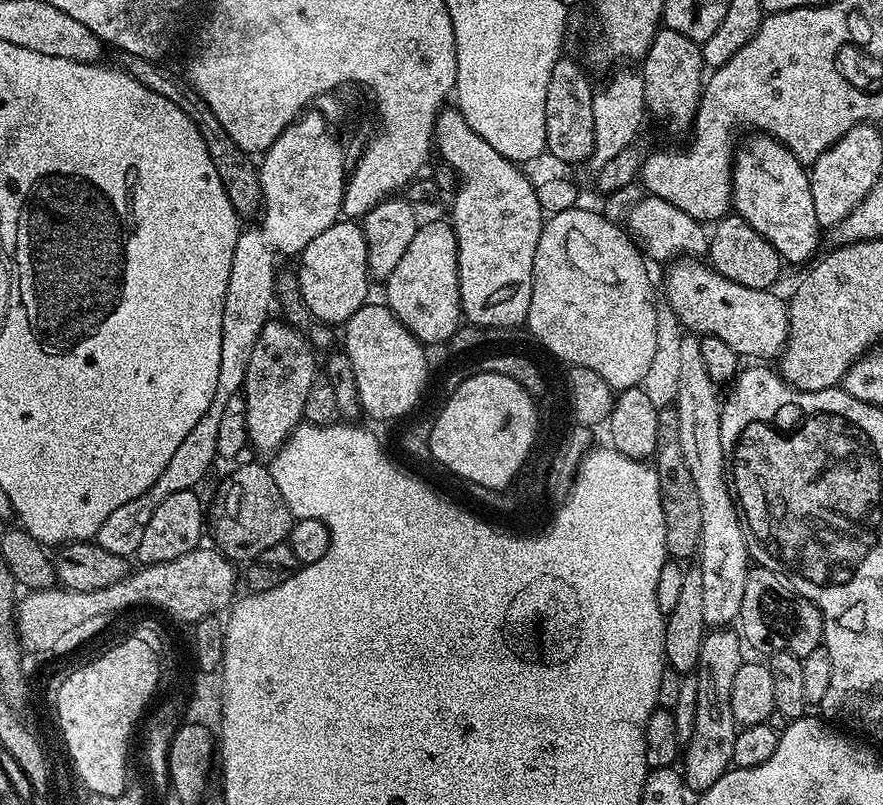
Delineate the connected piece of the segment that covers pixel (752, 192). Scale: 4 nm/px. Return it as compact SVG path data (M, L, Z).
M752 134L749 140L739 141L732 161L732 208L774 246L781 261L807 265L817 255L822 229L814 214L809 169L773 136Z

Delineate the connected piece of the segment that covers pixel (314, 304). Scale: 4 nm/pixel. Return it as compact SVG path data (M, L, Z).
M340 218L298 254L300 296L308 312L324 324L343 325L363 304L369 303L368 247L364 229L355 219Z

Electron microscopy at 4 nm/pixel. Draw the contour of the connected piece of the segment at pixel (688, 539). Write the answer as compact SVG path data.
M672 410L660 412L660 425L656 439L654 467L660 483L660 501L662 514L666 522L666 546L669 557L676 562L685 562L697 555L702 538L702 505L698 498L698 489L690 476L689 467L683 458L682 442L676 427L676 414Z

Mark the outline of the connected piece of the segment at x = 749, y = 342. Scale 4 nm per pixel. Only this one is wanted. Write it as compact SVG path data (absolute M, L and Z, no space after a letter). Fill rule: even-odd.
M680 258L675 261L667 269L662 285L662 292L668 295L666 300L667 307L672 308L674 314L680 320L681 324L685 326L691 333L699 334L700 336L717 336L722 338L722 342L726 342L726 346L730 346L730 350L734 350L737 356L747 358L752 362L768 362L768 359L779 357L780 353L784 351L784 344L788 341L788 305L783 299L779 300L775 296L775 291L766 288L751 288L750 286L738 286L738 282L730 282L730 278L720 275L715 268L709 266L703 259L700 258Z

